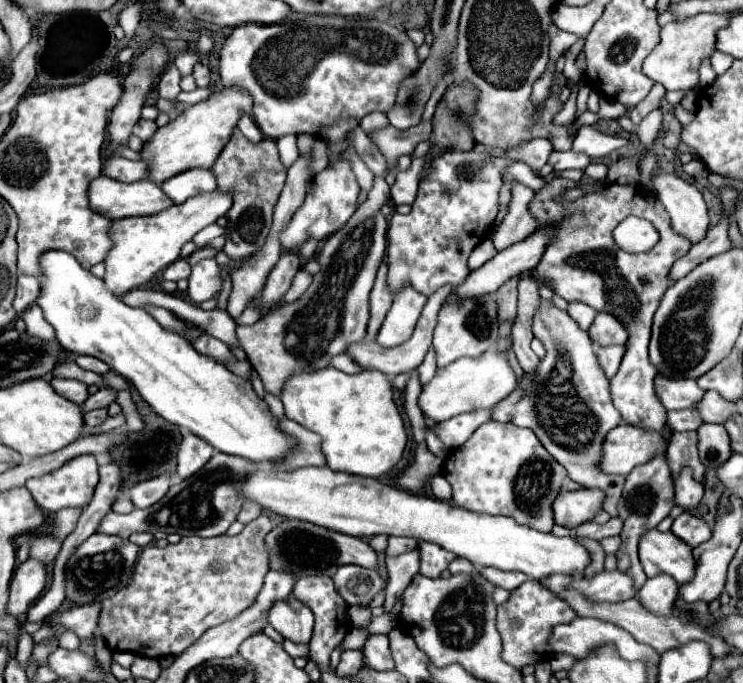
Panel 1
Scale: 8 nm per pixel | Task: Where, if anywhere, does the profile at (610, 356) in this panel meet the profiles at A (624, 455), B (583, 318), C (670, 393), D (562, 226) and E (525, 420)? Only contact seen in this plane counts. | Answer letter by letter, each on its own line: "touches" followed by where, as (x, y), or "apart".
A: apart
B: apart
C: apart
D: touches (620, 361)
E: touches (600, 364)

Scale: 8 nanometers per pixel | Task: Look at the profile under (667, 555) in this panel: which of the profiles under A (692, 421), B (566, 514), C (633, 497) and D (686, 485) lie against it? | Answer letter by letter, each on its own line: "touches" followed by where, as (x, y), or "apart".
A: apart
B: apart
C: touches (637, 552)
D: apart

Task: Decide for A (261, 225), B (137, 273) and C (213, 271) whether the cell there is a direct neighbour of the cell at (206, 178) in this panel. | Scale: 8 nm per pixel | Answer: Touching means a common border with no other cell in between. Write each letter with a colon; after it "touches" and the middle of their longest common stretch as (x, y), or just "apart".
A: touches (214, 178)
B: touches (194, 196)
C: apart

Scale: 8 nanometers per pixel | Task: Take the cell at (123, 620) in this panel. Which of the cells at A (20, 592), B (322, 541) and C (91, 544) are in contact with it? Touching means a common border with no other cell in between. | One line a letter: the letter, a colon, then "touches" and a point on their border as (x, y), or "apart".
A: apart
B: touches (266, 547)
C: touches (128, 581)

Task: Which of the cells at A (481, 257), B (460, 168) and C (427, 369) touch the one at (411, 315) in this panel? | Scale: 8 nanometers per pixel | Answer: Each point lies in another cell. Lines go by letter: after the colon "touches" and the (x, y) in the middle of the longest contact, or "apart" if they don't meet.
A: apart
B: touches (414, 288)
C: apart

